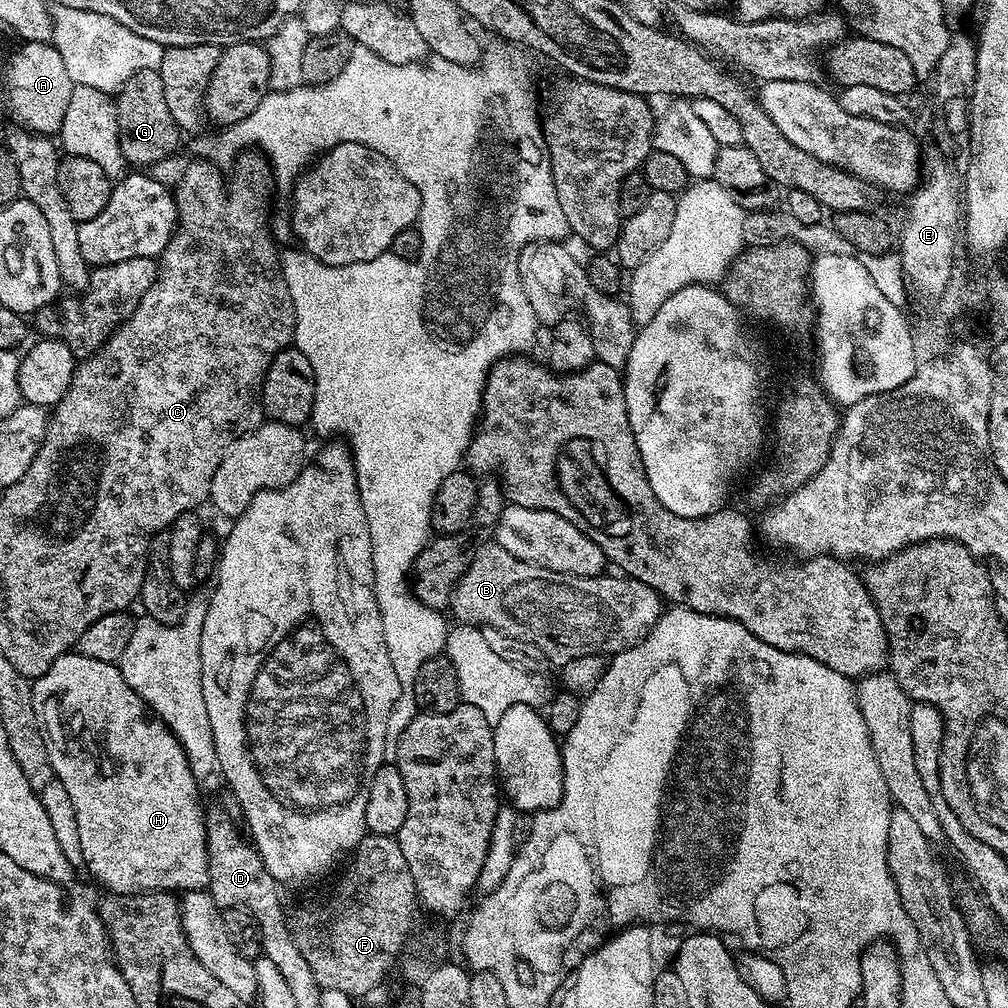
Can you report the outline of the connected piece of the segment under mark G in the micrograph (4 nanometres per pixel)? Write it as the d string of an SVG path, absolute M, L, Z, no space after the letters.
M142 70L138 74L134 74L124 84L120 85L120 91L115 97L114 103L116 105L116 125L120 128L120 156L123 159L128 159L132 166L144 166L140 164L156 164L159 160L164 160L176 147L180 144L182 133L180 127L174 122L174 118L170 114L170 106L166 106L166 90L162 90L162 78L157 70Z

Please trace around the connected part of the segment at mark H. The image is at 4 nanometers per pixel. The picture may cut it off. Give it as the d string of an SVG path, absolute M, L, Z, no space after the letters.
M73 650L65 652L63 656L50 666L50 670L46 674L35 677L32 684L32 701L34 702L34 710L36 711L36 721L40 724L40 731L44 733L46 740L46 750L50 754L50 762L55 779L62 782L62 786L66 786L66 794L70 794L70 802L74 802L74 818L78 826L78 842L80 843L79 859L84 859L84 864L88 867L88 872L113 896L134 896L142 892L170 892L175 893L176 888L180 888L181 893L195 892L197 890L207 889L208 886L208 843L206 842L206 826L204 825L204 814L206 811L205 805L200 805L200 788L201 785L196 780L194 774L191 773L188 765L187 756L184 753L183 747L180 745L178 738L172 733L171 729L165 727L165 724L160 718L153 718L150 715L149 709L146 707L140 696L124 681L123 674L120 672L116 664L107 664L106 662L98 662L98 658L86 658L81 656L79 652Z

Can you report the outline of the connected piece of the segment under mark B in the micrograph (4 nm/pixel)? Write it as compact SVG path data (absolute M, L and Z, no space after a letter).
M492 542L489 543L489 548L484 548L475 553L472 557L472 562L462 574L462 578L456 583L456 587L452 590L452 599L450 601L450 609L457 617L455 618L461 624L472 624L483 626L485 629L492 628L496 632L501 632L514 638L515 640L524 640L529 646L537 648L545 661L549 665L559 666L570 662L570 658L583 658L584 655L591 652L598 652L601 654L615 654L623 652L626 648L632 648L638 643L641 643L652 632L652 627L660 621L662 615L662 597L660 593L655 592L650 586L646 586L642 582L631 578L625 578L623 575L615 574L616 576L608 576L609 574L601 574L599 576L563 576L561 572L554 570L546 570L537 564L530 562L522 562L518 558L514 558L514 554L510 554L506 550L502 550L500 545Z

